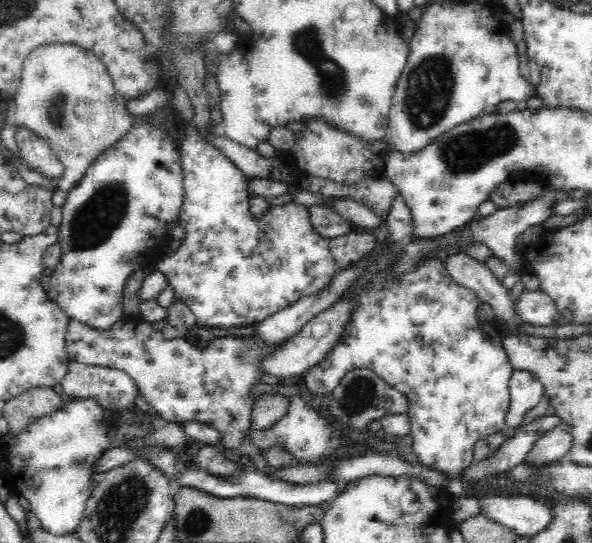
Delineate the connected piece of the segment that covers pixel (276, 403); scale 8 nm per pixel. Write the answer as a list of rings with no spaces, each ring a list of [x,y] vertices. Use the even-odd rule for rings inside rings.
[[[262,395],[256,399],[250,411],[250,430],[265,430],[272,428],[288,411],[288,397],[284,395]]]

